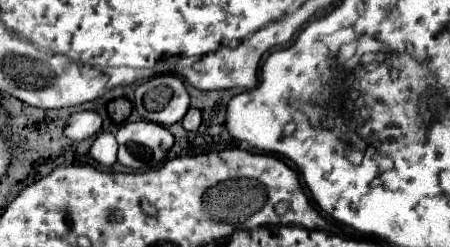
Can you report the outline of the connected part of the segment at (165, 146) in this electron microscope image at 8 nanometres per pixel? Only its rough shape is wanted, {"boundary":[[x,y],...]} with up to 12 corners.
{"boundary":[[126,123],[116,139],[118,161],[156,169],[174,145],[168,129]]}

